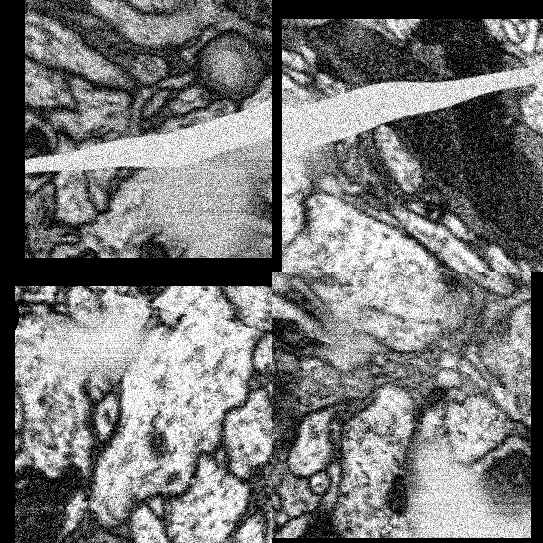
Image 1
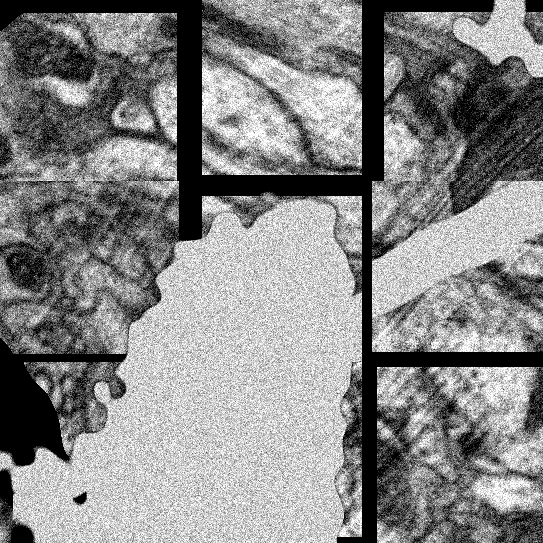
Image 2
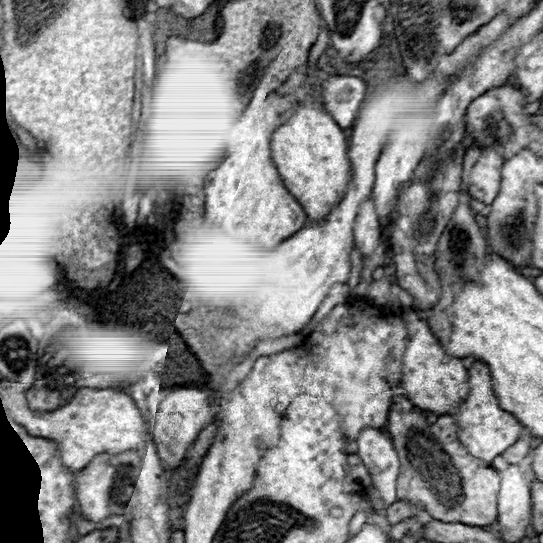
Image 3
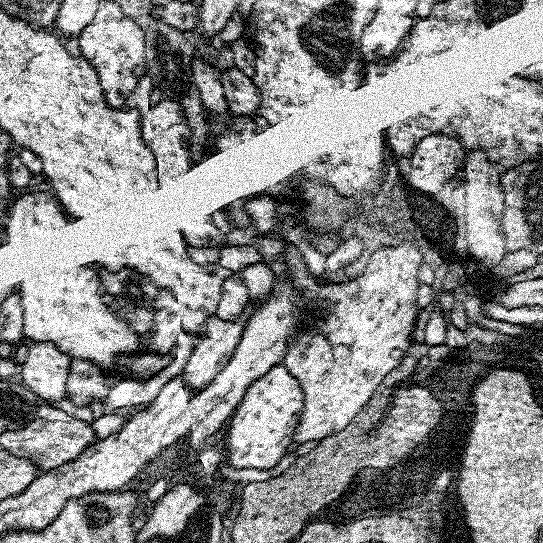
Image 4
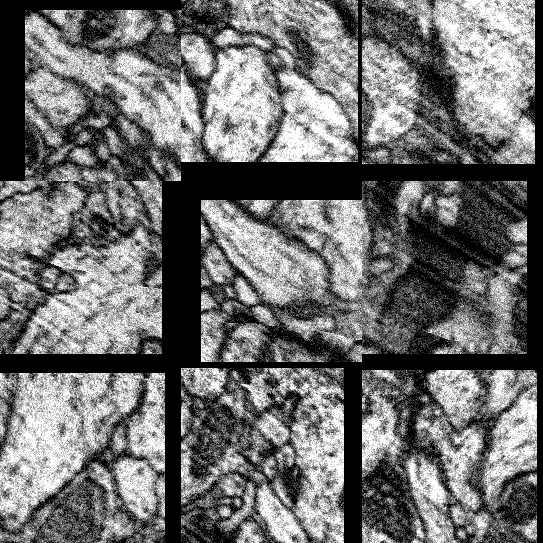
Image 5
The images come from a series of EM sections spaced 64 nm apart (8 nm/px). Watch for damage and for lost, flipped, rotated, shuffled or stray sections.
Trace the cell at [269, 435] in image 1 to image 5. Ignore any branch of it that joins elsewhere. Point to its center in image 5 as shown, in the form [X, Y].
[204, 372]

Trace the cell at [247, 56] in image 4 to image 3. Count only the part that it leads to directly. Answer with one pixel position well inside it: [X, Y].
[358, 471]

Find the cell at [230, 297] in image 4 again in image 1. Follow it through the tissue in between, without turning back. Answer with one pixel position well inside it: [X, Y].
[269, 357]

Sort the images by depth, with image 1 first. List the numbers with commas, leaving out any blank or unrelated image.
1, 4, 5, 2, 3

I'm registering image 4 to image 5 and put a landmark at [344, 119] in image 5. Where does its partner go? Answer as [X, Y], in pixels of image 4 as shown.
[361, 403]

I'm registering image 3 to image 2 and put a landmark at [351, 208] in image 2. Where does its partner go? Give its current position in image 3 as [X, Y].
[296, 258]

